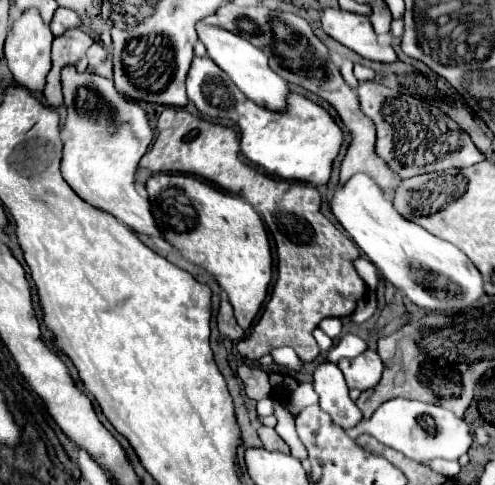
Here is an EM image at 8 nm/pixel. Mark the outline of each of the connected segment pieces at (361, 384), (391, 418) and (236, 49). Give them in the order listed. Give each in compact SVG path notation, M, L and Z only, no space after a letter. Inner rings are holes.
M367 350L357 358L343 358L337 366L347 380L347 386L359 390L369 390L377 386L383 372L383 362L373 350Z
M429 392L429 402L415 400L415 398L393 398L393 400L387 400L385 404L381 404L381 406L377 408L377 412L375 412L369 420L359 422L353 430L347 430L347 434L349 434L351 438L357 438L359 434L367 432L367 434L371 434L373 438L377 438L381 444L385 444L385 446L389 446L389 448L405 454L407 458L411 458L411 460L415 460L415 462L429 462L429 460L435 460L435 458L459 460L463 454L467 454L467 450L469 450L471 444L473 444L471 428L469 428L469 424L467 424L464 419L465 412L463 412L463 416L457 416L451 408L443 408L443 406L435 404L435 400L437 400L437 396L435 396L433 392ZM423 414L429 414L429 416L435 420L435 434L429 434L429 432L419 424L419 418L421 418Z
M197 22L197 36L199 40L205 44L207 48L207 56L223 70L227 72L227 76L235 82L235 86L253 102L269 108L269 110L281 110L285 108L285 96L289 94L289 86L287 82L275 74L269 64L267 64L267 56L255 48L253 44L249 44L247 40L243 40L237 34L231 34L225 28L219 26L209 26L205 22Z

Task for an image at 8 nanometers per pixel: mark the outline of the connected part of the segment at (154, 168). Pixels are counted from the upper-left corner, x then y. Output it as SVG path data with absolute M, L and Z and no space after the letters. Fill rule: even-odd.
M165 108L157 120L157 138L151 146L151 150L141 158L141 166L149 168L151 172L187 172L195 174L199 178L205 178L223 190L231 194L243 196L255 212L263 218L263 222L269 226L269 232L275 240L277 256L279 256L279 278L275 282L271 300L265 306L265 312L261 320L247 332L243 340L237 342L237 350L247 360L259 360L261 356L269 354L273 348L291 346L303 362L313 362L319 356L319 346L315 346L313 330L319 326L319 322L327 316L345 318L351 316L357 300L365 298L369 288L363 282L363 278L357 274L353 260L361 256L361 250L355 246L351 238L347 238L335 224L321 212L321 194L313 184L305 182L287 182L271 178L269 174L263 174L255 170L253 166L245 164L239 158L239 136L231 126L221 126L203 120L201 116L195 116L181 108Z

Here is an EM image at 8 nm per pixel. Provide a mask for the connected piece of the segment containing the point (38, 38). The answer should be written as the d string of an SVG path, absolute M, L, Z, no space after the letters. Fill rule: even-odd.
M29 8L15 18L11 26L11 34L7 36L5 42L5 58L15 84L31 92L41 92L45 88L45 76L51 70L51 42L53 42L53 34L35 8Z

